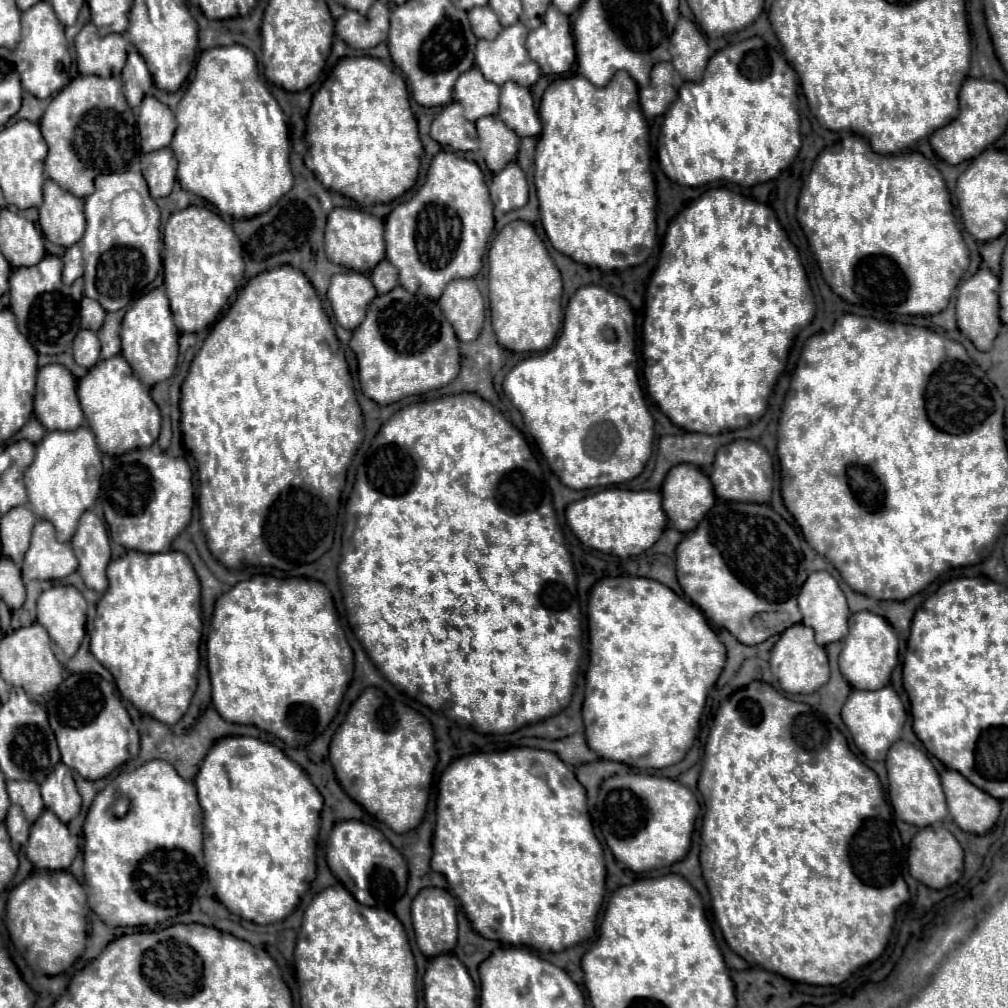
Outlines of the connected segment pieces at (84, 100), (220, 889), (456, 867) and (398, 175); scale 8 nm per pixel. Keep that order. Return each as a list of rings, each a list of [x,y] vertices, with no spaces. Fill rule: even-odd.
[[[78,76],[74,78],[58,96],[48,104],[42,120],[40,120],[42,136],[48,144],[48,158],[44,162],[44,172],[48,178],[58,182],[64,190],[78,198],[86,198],[94,192],[94,178],[98,174],[112,174],[130,170],[138,148],[136,148],[136,120],[132,110],[126,104],[122,94],[122,82],[116,78],[100,78],[100,76]]]
[[[228,736],[218,740],[204,758],[196,776],[196,788],[204,810],[206,870],[216,898],[230,912],[256,924],[288,918],[308,884],[316,878],[316,836],[322,796],[308,774],[274,744],[250,736]]]
[[[509,748],[503,751],[476,752],[456,758],[440,776],[432,850],[434,850],[432,870],[446,876],[450,890],[460,900],[464,914],[472,922],[472,928],[485,938],[498,940],[508,946],[528,946],[540,952],[560,952],[588,940],[594,934],[598,910],[604,900],[604,880],[606,880],[604,854],[598,838],[594,836],[592,822],[588,816],[586,790],[576,780],[574,772],[554,752],[538,750],[538,748]]]
[[[370,56],[342,58],[336,64],[322,88],[312,98],[305,140],[308,146],[304,158],[306,167],[328,190],[334,190],[362,207],[390,203],[406,190],[410,190],[418,178],[420,158],[424,154],[422,142],[418,138],[416,118],[410,110],[410,98],[404,78],[388,68],[382,60]]]

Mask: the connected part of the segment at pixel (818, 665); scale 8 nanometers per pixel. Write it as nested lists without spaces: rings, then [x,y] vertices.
[[[796,624],[790,630],[782,632],[780,640],[770,652],[770,670],[778,678],[784,692],[790,694],[810,694],[828,682],[828,658],[824,646],[814,642],[814,630],[808,626]]]

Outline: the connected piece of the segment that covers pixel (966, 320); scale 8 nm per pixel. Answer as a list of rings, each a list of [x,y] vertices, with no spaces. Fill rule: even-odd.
[[[980,268],[972,278],[960,282],[958,298],[956,298],[956,322],[958,328],[972,340],[978,350],[990,350],[994,338],[1000,330],[998,316],[998,276],[988,268]]]

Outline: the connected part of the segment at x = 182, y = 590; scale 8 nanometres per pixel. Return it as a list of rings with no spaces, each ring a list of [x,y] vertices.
[[[126,552],[108,566],[110,586],[98,602],[90,650],[104,668],[116,678],[116,686],[124,700],[130,700],[138,710],[150,714],[162,724],[176,724],[188,710],[198,684],[198,646],[202,636],[200,620],[200,580],[184,552],[138,554]]]

